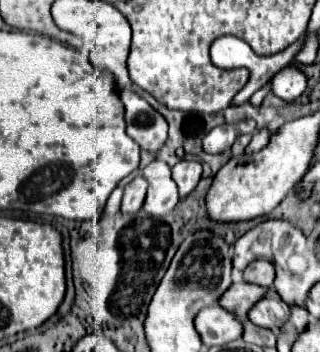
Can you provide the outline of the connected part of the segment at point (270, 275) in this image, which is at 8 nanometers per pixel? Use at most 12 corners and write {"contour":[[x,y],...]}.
{"contour":[[256,260],[244,270],[244,280],[272,286],[276,268]]}

